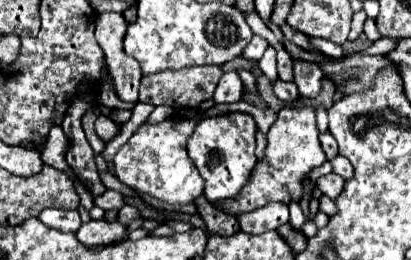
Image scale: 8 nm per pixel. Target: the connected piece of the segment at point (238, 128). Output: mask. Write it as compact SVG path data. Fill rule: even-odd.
M224 114L214 118L204 118L196 124L192 136L188 138L188 154L196 168L200 170L202 178L206 180L204 196L210 202L226 200L238 196L244 184L248 184L252 170L256 168L258 160L254 156L256 150L256 120L250 114Z

